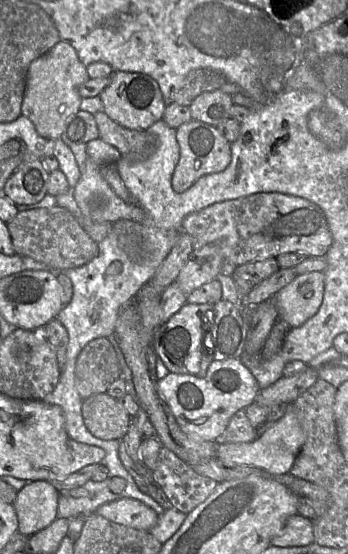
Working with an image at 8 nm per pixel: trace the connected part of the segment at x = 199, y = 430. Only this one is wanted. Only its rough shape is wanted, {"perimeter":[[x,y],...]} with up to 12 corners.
{"perimeter":[[241,359],[158,388],[181,430],[216,442],[260,390]]}

